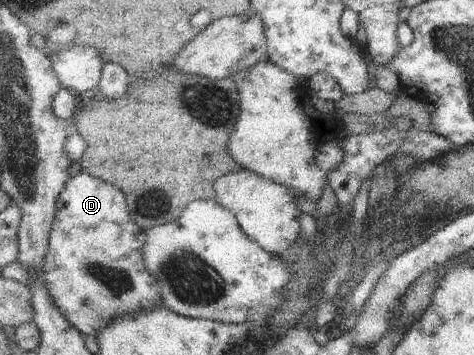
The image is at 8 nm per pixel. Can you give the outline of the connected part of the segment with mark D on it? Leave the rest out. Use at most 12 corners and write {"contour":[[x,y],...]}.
{"contour":[[84,171],[59,197],[43,265],[96,338],[162,305],[122,189]]}

